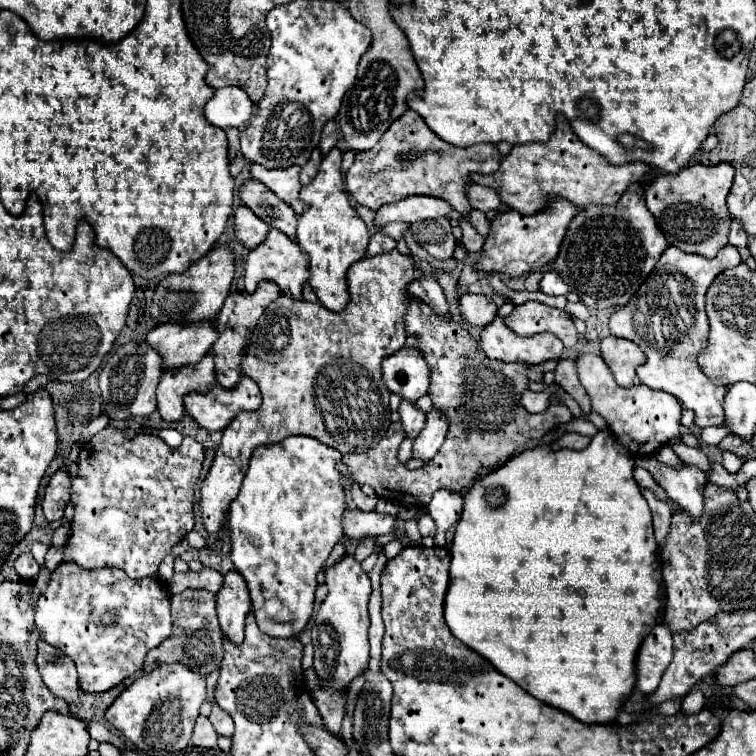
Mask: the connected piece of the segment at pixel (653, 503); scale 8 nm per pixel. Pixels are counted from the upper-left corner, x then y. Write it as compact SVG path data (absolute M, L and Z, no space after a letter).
M643 491L643 497L649 503L649 509L653 513L653 527L655 527L655 539L657 545L663 547L663 543L667 543L667 535L669 535L669 527L671 527L671 505L655 499L653 491Z

